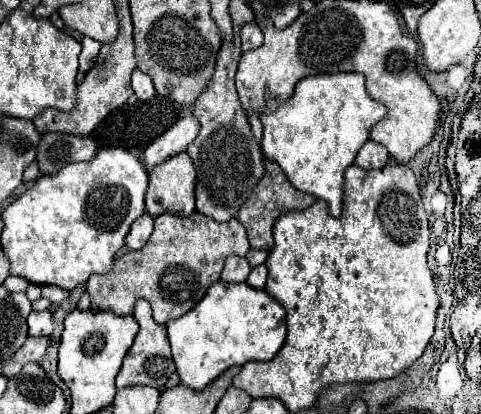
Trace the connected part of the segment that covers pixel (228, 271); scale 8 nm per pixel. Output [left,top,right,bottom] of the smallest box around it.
[221,257,251,283]

